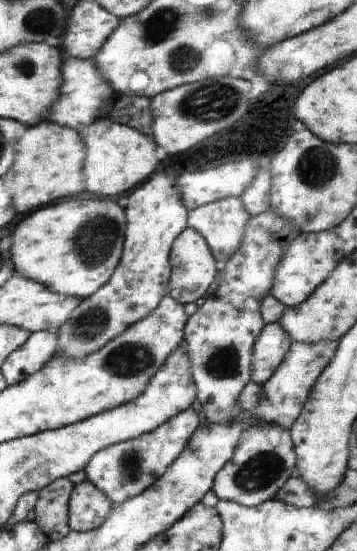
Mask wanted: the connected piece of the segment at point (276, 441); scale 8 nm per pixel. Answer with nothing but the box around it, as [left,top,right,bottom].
[212,422,297,507]

